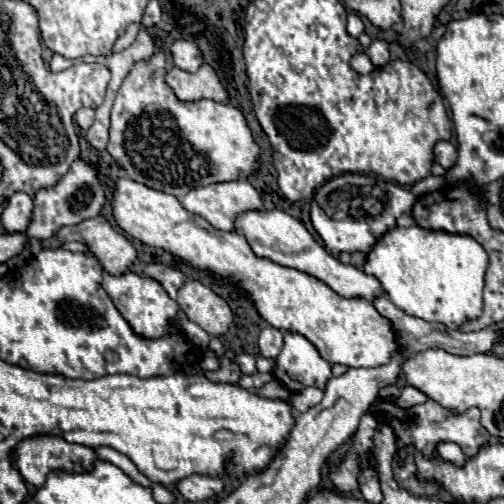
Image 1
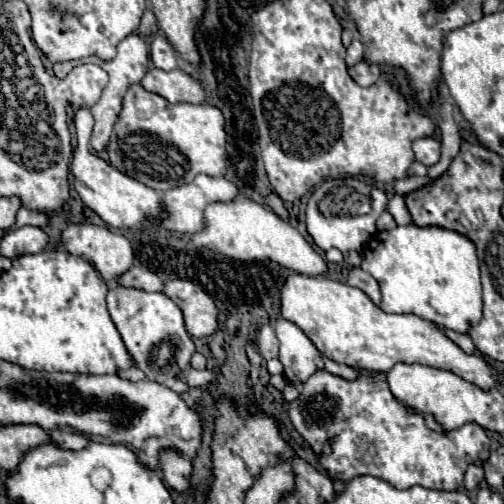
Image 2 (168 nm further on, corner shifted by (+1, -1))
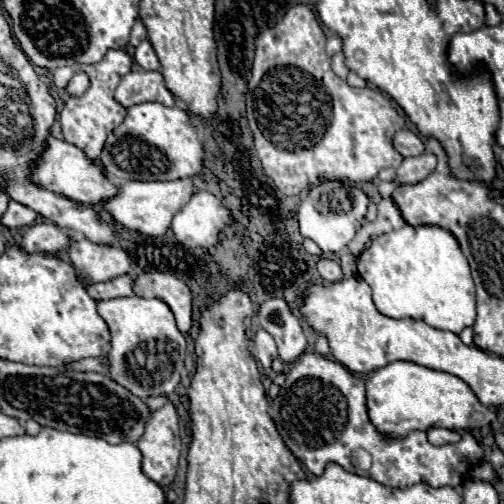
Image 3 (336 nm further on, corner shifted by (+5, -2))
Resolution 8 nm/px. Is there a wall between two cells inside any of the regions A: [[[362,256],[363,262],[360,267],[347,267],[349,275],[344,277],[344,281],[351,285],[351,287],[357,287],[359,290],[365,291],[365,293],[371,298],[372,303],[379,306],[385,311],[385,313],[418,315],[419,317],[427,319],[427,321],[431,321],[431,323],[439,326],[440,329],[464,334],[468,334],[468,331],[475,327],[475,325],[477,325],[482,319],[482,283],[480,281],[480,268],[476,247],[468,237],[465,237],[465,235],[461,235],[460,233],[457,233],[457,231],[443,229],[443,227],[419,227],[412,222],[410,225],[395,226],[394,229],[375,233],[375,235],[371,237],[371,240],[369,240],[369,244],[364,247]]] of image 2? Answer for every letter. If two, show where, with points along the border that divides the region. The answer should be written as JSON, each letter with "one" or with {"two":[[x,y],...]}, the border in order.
{"A":{"two":[[360,268],[365,270],[378,285],[380,292],[379,305]]}}

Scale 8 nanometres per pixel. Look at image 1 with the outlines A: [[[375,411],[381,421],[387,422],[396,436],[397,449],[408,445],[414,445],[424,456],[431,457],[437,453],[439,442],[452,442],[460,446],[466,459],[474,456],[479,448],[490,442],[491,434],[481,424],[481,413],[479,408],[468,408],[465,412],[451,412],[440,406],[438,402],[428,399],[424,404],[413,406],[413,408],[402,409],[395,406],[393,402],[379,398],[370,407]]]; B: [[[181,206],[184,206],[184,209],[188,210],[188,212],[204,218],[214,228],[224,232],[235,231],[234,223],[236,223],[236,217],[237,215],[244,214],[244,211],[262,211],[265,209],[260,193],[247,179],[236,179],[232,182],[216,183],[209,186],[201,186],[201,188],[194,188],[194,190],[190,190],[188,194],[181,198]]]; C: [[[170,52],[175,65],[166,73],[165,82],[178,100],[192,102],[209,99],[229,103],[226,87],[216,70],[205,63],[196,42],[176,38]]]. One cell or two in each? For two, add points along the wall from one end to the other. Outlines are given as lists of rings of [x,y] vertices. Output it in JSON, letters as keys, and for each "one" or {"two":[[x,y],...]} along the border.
{"A":"one","B":"one","C":{"two":[[204,63],[193,72],[186,71],[175,64]]}}

